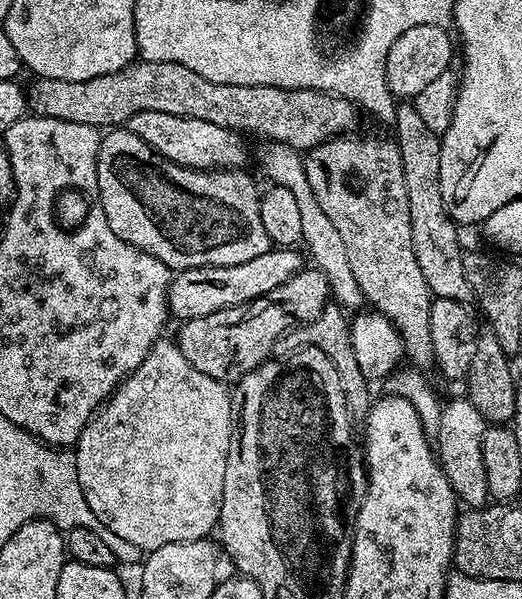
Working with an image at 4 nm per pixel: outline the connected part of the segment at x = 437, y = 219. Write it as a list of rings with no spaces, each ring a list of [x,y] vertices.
[[[412,103],[397,104],[394,128],[394,140],[402,155],[402,175],[406,179],[406,203],[410,203],[410,235],[414,239],[414,255],[418,259],[418,267],[426,279],[428,290],[432,292],[433,298],[471,302],[472,288],[464,266],[460,237],[456,234],[458,226],[448,216],[448,209],[442,203],[441,134],[426,127]]]

